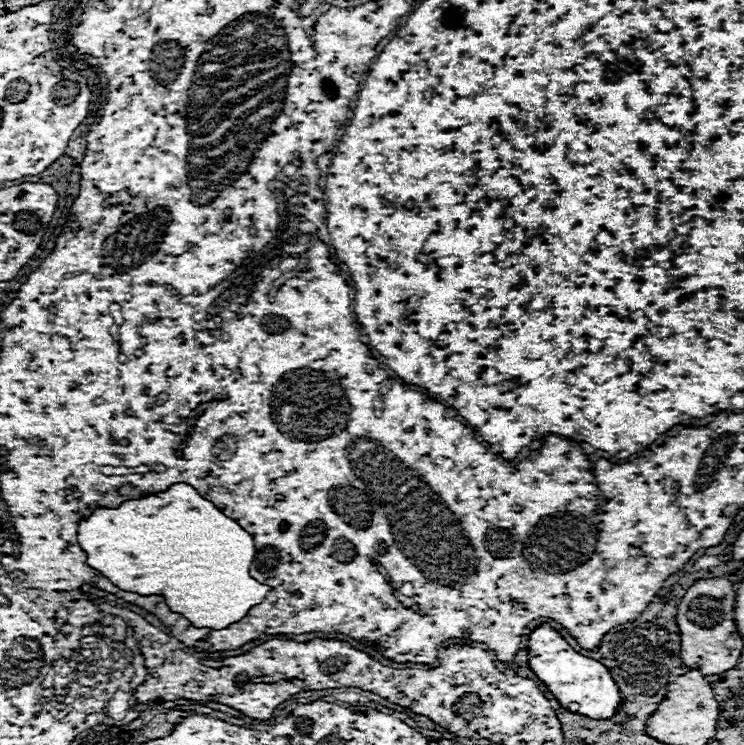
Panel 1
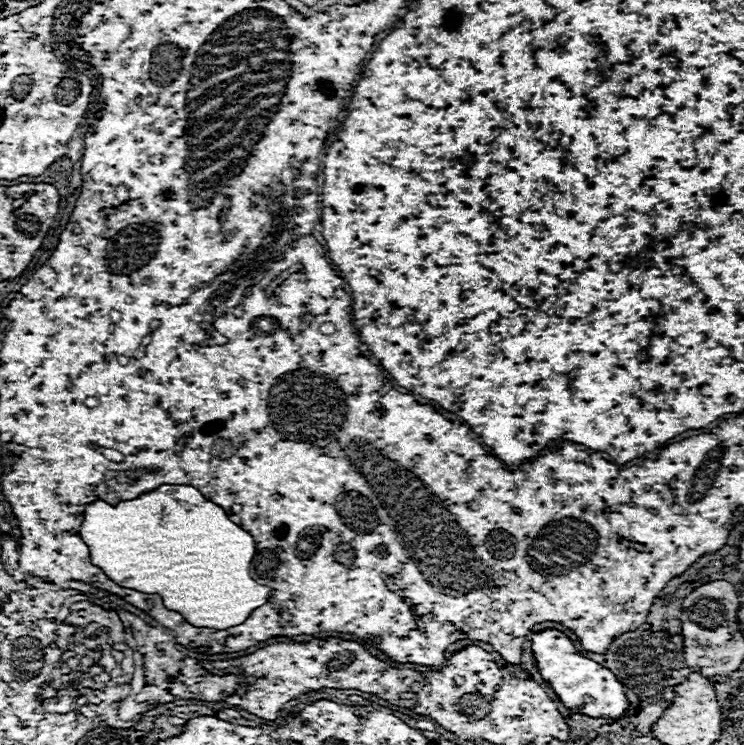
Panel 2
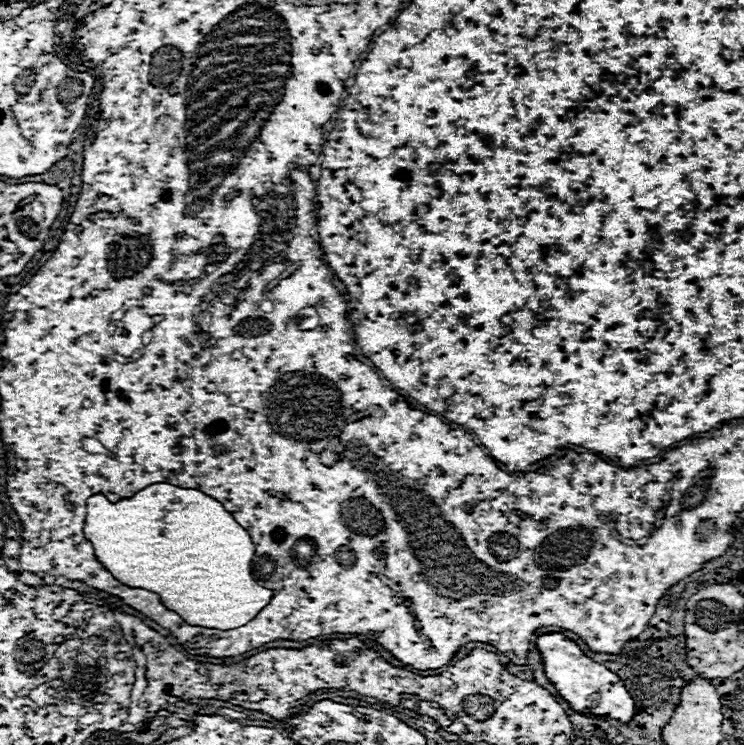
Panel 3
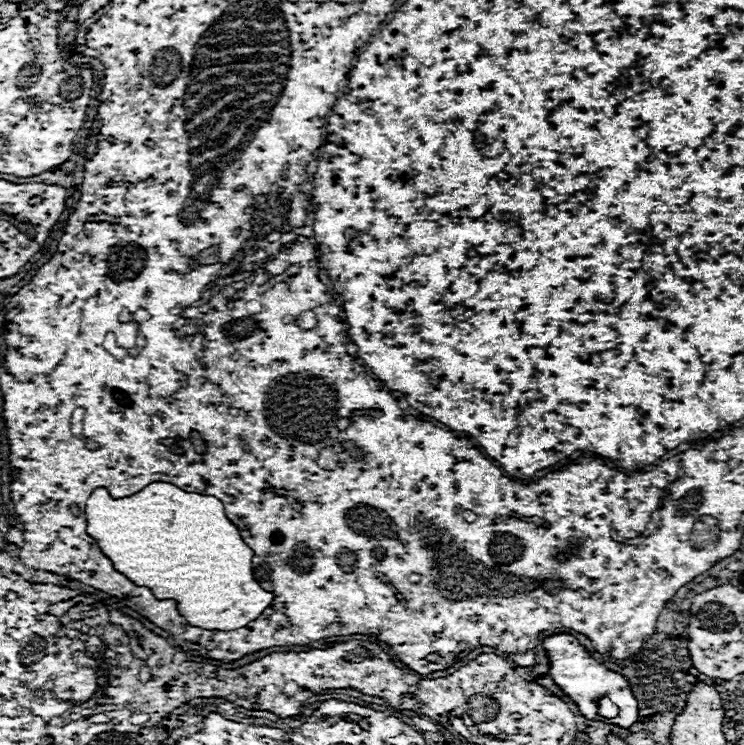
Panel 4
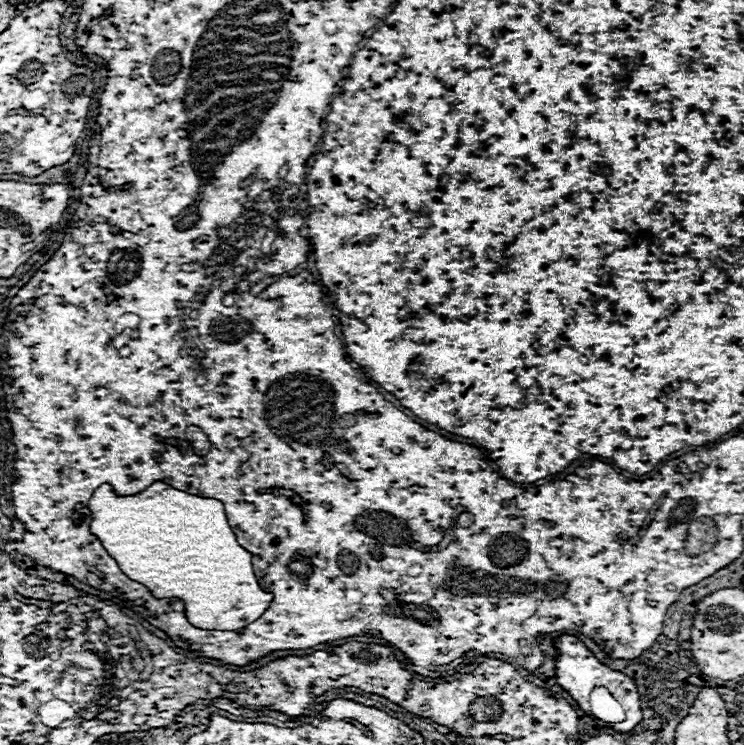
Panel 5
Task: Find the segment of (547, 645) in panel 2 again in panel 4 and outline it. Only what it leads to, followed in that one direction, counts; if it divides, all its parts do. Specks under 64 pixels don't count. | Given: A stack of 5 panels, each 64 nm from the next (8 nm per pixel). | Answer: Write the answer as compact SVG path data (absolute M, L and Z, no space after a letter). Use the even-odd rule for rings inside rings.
M554 634L554 636L544 638L542 646L550 660L550 678L580 708L582 716L600 718L598 716L598 700L602 696L608 696L618 706L618 716L612 718L612 720L616 720L616 726L628 728L638 720L638 702L636 702L626 678L618 672L608 670L604 664L596 662L574 636Z

